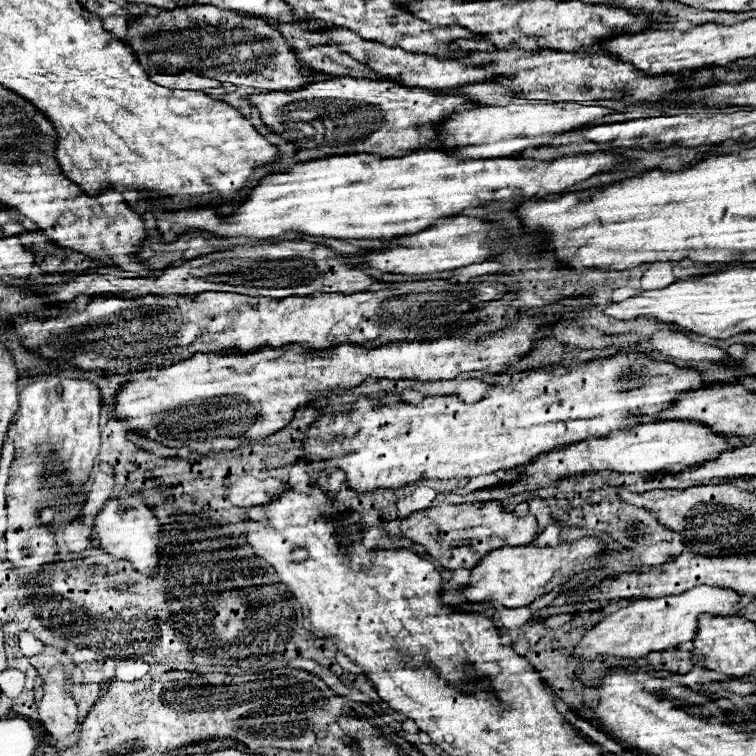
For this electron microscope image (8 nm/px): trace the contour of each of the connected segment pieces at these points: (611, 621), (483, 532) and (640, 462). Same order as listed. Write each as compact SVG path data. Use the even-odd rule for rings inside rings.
M696 586L684 594L678 596L662 596L662 598L644 598L644 600L632 600L626 608L606 616L600 624L596 624L592 630L588 630L584 634L584 638L578 642L578 646L572 650L574 656L582 656L582 658L594 658L596 654L610 654L610 656L624 656L624 658L640 658L646 656L654 650L672 650L676 646L680 646L682 642L694 640L696 632L698 632L698 616L700 614L712 614L712 616L732 616L736 614L734 610L740 604L740 596L736 596L736 592L732 590L724 590L724 588L712 588L712 586Z
M466 502L466 504L438 504L426 510L412 512L406 518L396 518L388 524L388 532L396 536L406 536L416 544L422 544L432 558L436 558L446 570L466 568L472 570L486 554L490 554L496 548L502 546L524 546L530 544L538 536L538 522L534 516L524 516L524 536L512 536L518 534L516 530L516 516L512 512L506 512L500 502ZM460 530L470 530L472 536L458 536Z
M658 420L640 424L628 432L616 432L604 438L588 438L564 448L556 448L552 452L540 454L536 460L528 464L524 474L516 480L516 488L512 492L524 492L548 486L554 480L584 474L584 472L640 472L640 474L656 474L656 472L682 472L686 466L704 464L704 460L716 458L724 448L730 448L724 436L716 436L712 428L704 428L704 424L684 424L682 420Z

